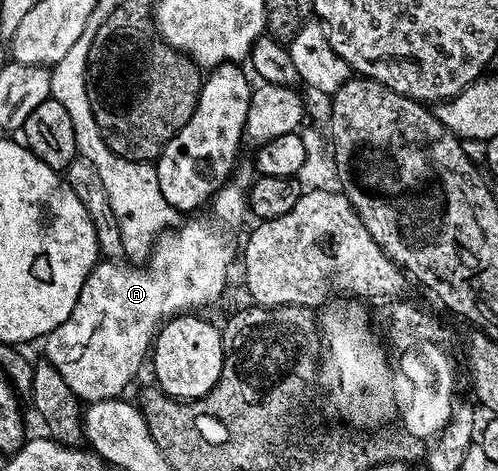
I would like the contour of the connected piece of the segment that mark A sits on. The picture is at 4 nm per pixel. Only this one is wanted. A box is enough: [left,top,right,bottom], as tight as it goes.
[43,180,248,404]

